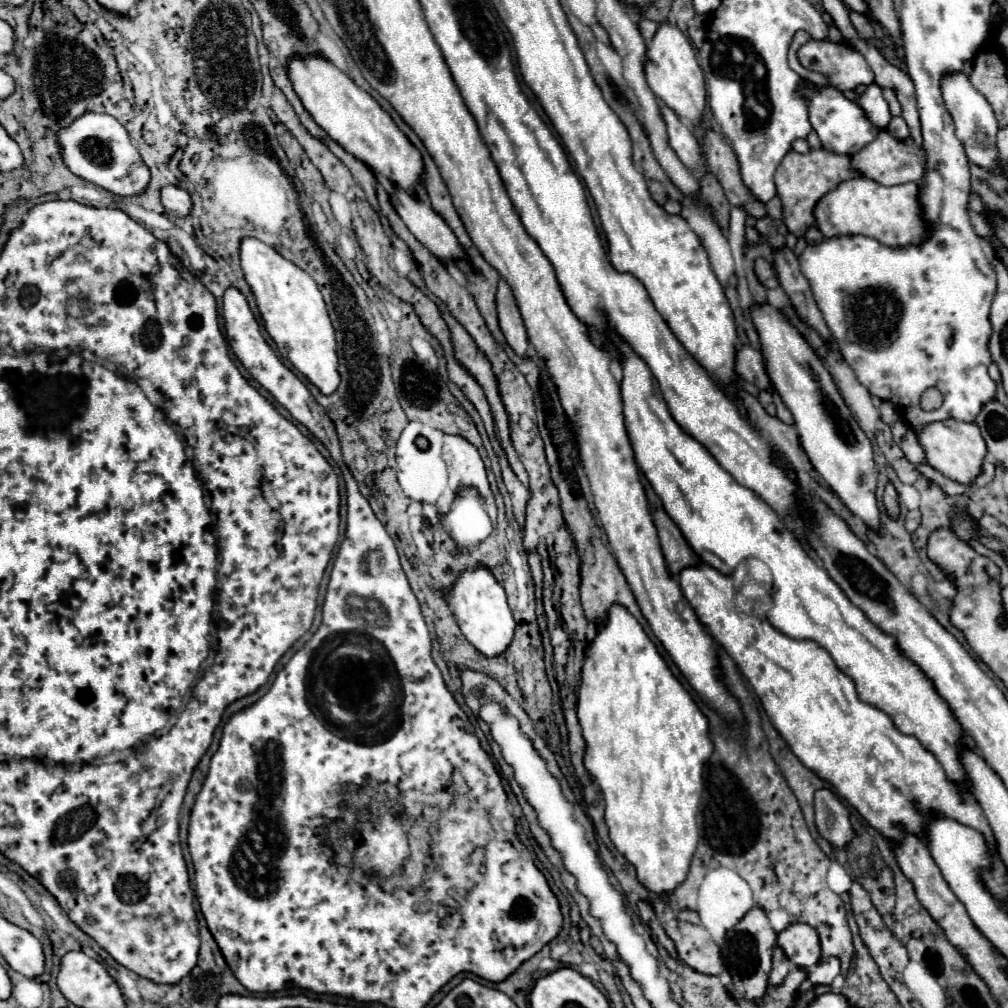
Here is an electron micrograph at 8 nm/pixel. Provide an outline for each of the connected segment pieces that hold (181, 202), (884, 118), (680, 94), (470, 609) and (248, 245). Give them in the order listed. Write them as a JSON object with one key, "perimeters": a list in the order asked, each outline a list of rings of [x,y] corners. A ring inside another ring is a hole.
{"perimeters":[[[[168,184],[160,190],[160,200],[168,212],[174,210],[174,212],[180,212],[180,216],[186,216],[190,212],[190,206],[192,206],[190,194],[178,186],[172,186],[172,184]]],[[[870,84],[866,88],[866,92],[858,98],[858,104],[864,108],[868,120],[872,120],[872,124],[876,124],[880,130],[884,130],[890,122],[890,110],[888,110],[888,102],[884,100],[882,88],[878,84]]],[[[660,22],[654,38],[650,40],[646,48],[646,62],[644,62],[644,72],[648,86],[652,92],[666,104],[670,106],[682,120],[696,124],[702,116],[704,102],[706,102],[706,88],[704,88],[704,74],[696,62],[696,54],[692,50],[690,40],[686,34],[672,22]]],[[[480,566],[476,570],[466,570],[456,580],[456,584],[448,596],[448,602],[454,610],[454,616],[458,620],[462,634],[466,636],[466,640],[476,650],[480,650],[484,656],[496,658],[512,644],[516,622],[514,622],[512,610],[508,608],[504,588],[496,582],[496,578],[490,574],[488,568]]],[[[242,238],[240,242],[240,266],[244,278],[256,298],[264,328],[276,342],[278,350],[302,372],[322,394],[332,394],[338,384],[338,356],[334,328],[326,312],[326,304],[316,282],[294,262],[280,256],[274,248],[256,238]]]]}

